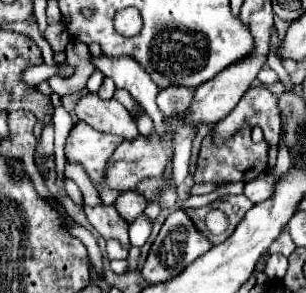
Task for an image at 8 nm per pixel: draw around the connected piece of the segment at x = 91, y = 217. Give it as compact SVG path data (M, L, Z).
M84 206L82 208L88 222L98 230L100 236L104 236L106 240L116 238L120 240L126 248L130 248L128 244L128 222L118 214L116 206Z

